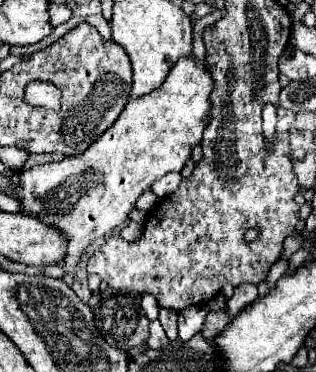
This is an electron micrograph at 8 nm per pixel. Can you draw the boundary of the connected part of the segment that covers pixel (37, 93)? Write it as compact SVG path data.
M33 81L25 89L25 101L31 105L37 105L37 107L59 109L59 99L61 99L59 89L45 81Z

